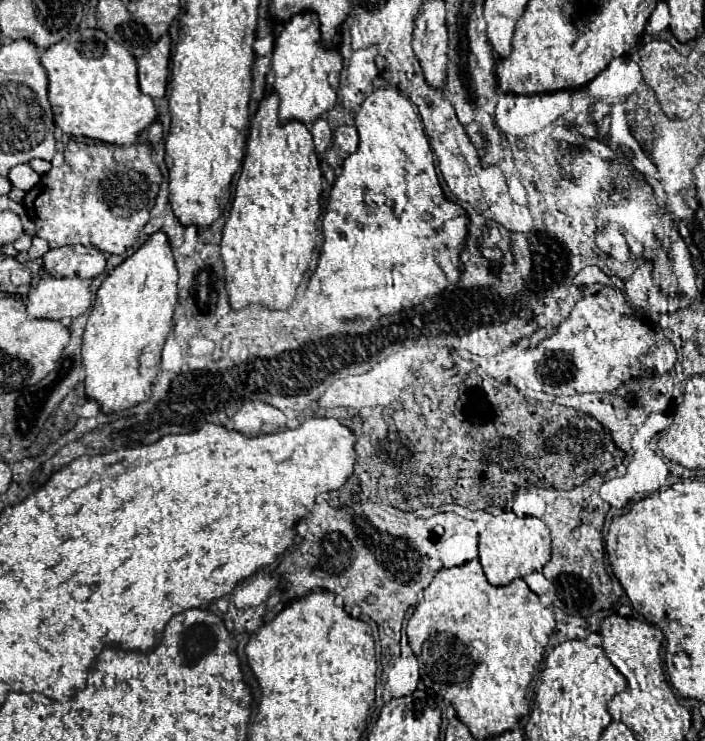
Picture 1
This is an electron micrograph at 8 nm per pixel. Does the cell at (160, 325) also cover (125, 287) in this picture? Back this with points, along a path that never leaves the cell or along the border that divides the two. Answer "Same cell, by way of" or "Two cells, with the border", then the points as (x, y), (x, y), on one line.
Same cell, by way of (142, 307)

